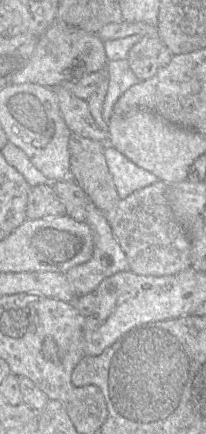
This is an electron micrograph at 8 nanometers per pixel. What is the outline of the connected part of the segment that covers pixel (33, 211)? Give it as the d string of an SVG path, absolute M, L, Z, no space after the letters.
M53 184L31 187L26 206L28 219L57 217L65 214L65 205L57 196Z

